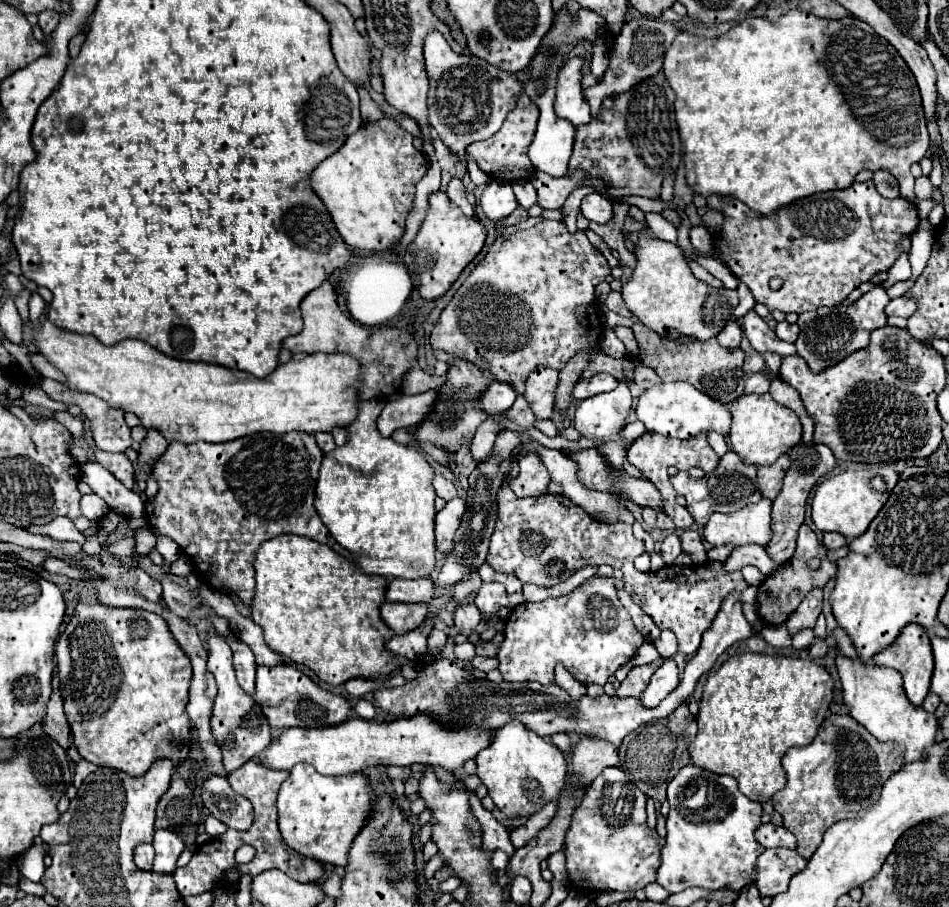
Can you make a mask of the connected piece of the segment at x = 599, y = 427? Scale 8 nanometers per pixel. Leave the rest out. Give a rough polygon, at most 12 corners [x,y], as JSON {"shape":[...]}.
{"shape":[[629,388],[577,402],[575,428],[611,466],[623,468],[617,432],[631,412]]}

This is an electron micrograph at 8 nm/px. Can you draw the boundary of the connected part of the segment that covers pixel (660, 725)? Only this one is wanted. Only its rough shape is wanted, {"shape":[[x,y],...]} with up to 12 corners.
{"shape":[[687,704],[623,738],[621,770],[653,798],[656,830],[671,772],[689,762],[697,722]]}

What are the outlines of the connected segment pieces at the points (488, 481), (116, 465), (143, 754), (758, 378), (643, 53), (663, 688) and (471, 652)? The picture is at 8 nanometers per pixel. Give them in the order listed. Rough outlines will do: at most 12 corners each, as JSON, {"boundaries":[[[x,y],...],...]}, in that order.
{"boundaries":[[[501,432],[469,474],[467,510],[437,586],[449,592],[485,562],[497,520],[501,462],[517,452]],[[91,428],[84,434],[95,450],[95,458],[132,490],[133,464],[123,452],[101,452],[95,445]],[[79,604],[55,644],[73,742],[187,758],[191,662],[147,610]],[[761,372],[745,378],[743,394],[769,392]],[[629,20],[603,80],[585,90],[597,118],[605,96],[629,92],[663,68],[679,30]],[[673,658],[651,676],[641,694],[645,706],[657,706],[679,684]],[[463,642],[455,646],[459,660],[471,660],[475,656],[475,644]]]}

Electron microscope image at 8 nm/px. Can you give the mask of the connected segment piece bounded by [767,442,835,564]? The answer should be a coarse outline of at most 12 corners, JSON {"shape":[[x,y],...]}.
{"shape":[[799,442],[773,500],[767,554],[789,562],[811,488],[835,468],[825,444]]}

